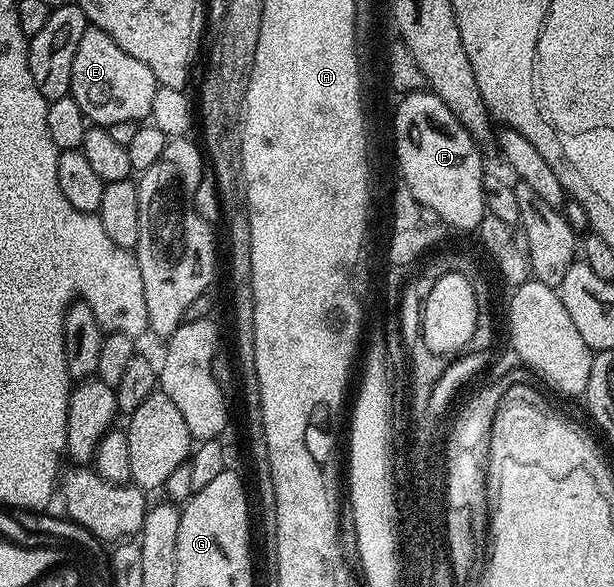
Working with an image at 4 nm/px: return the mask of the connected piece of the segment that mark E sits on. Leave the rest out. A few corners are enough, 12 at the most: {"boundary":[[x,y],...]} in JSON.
{"boundary":[[88,26],[70,96],[92,124],[139,123],[153,69]]}

